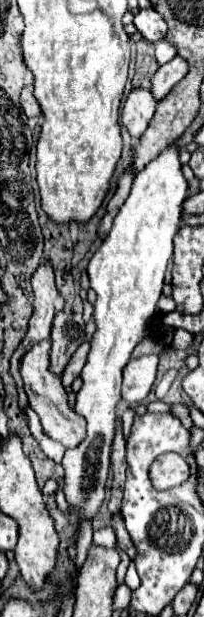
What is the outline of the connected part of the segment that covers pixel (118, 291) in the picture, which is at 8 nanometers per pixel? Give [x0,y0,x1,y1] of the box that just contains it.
[61,145,187,531]

